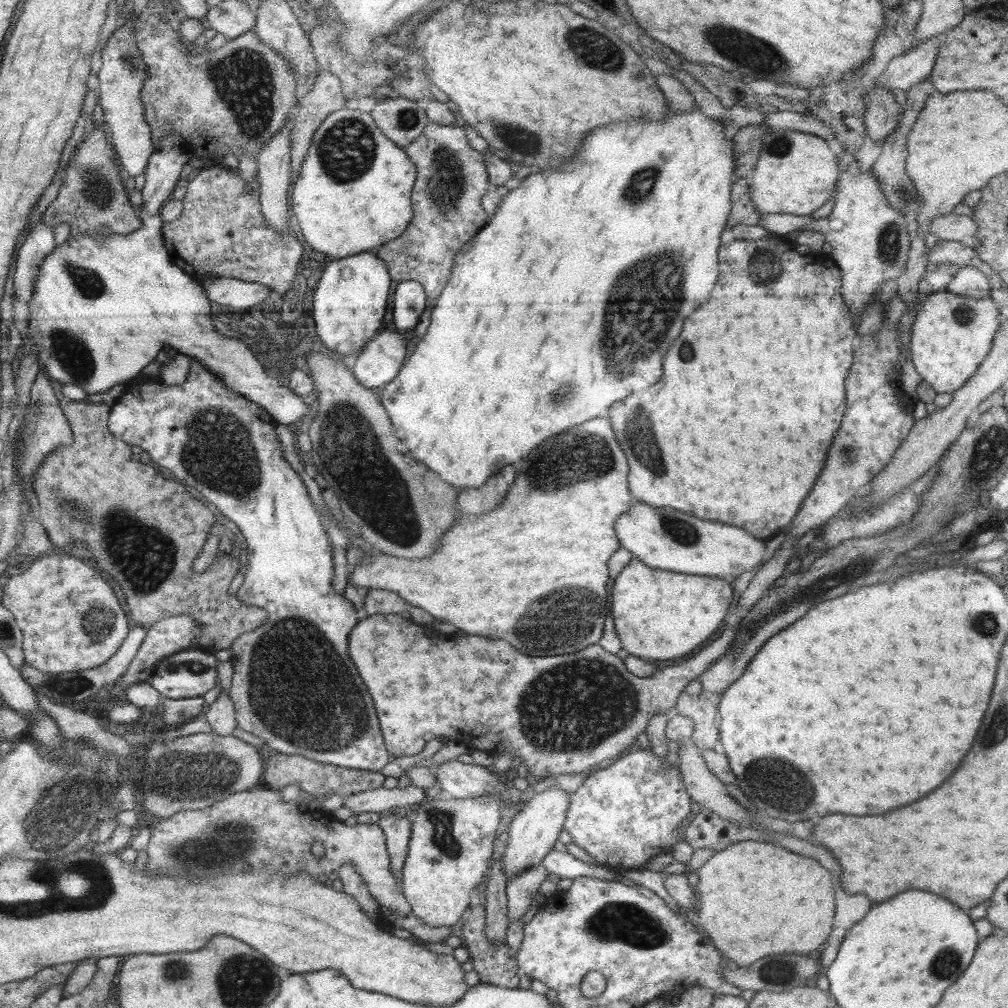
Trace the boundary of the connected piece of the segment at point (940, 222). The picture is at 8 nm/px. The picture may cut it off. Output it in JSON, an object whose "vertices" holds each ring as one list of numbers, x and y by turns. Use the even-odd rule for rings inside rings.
{"vertices":[[956,213,936,216,928,229,942,240,967,243,977,232,976,221,971,216]]}

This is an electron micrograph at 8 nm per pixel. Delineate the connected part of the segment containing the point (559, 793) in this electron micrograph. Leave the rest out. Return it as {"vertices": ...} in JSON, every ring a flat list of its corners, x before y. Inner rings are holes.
{"vertices":[[550,786,544,792,536,793,527,801,526,806,514,816,508,826,508,840,502,863,507,881,518,874,542,862,542,859,554,848,558,834,562,832,569,810,570,793,558,786]]}

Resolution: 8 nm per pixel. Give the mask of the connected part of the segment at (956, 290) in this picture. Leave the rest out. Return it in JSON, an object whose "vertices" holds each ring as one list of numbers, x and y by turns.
{"vertices":[[960,267,948,283,947,292,954,294,957,298,987,298,992,296,987,277,976,267]]}

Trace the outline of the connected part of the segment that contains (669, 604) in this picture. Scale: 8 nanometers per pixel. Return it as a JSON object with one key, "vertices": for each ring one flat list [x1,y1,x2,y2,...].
{"vertices":[[633,556,615,578,610,592,610,614,622,648,651,662,690,654,722,624,734,586,718,577,652,568]]}

